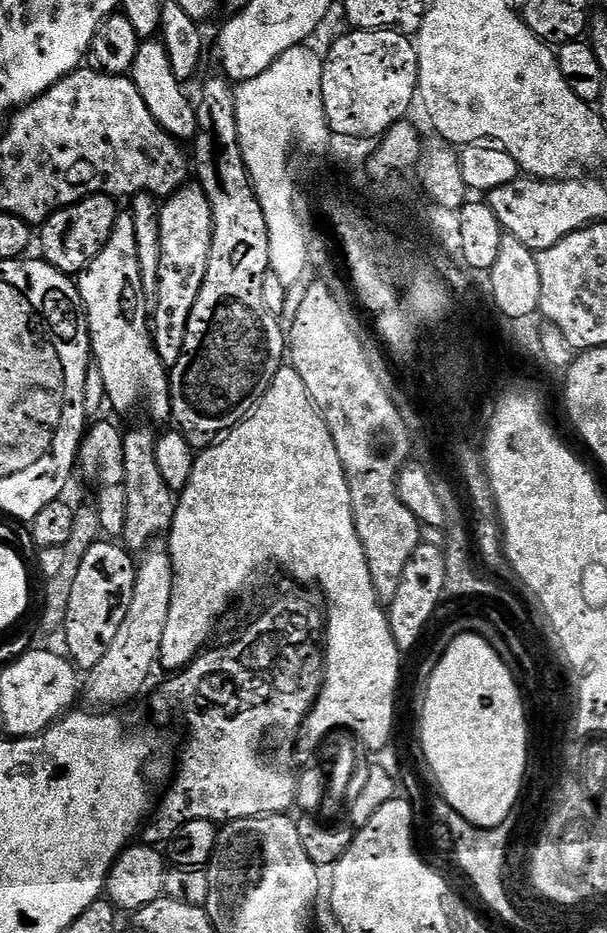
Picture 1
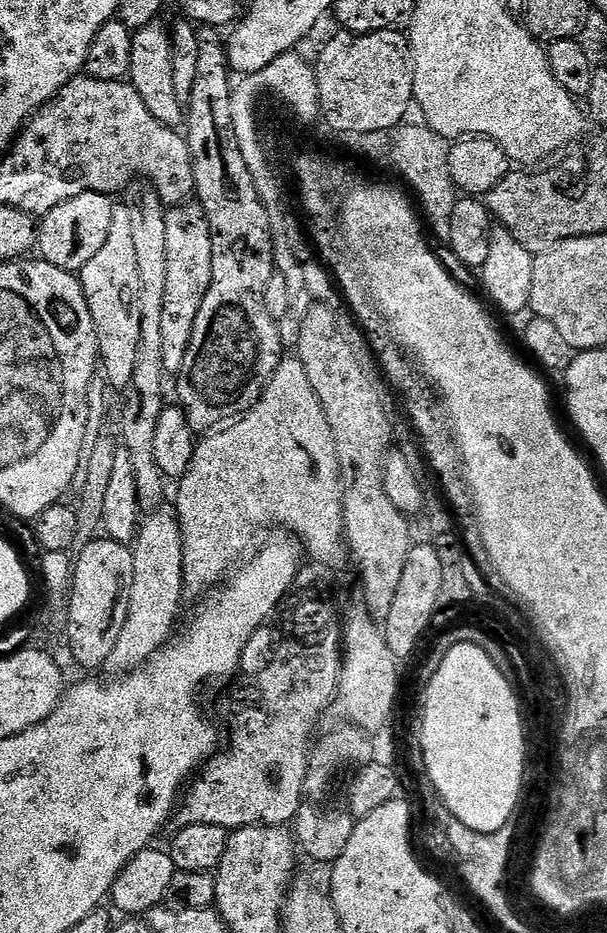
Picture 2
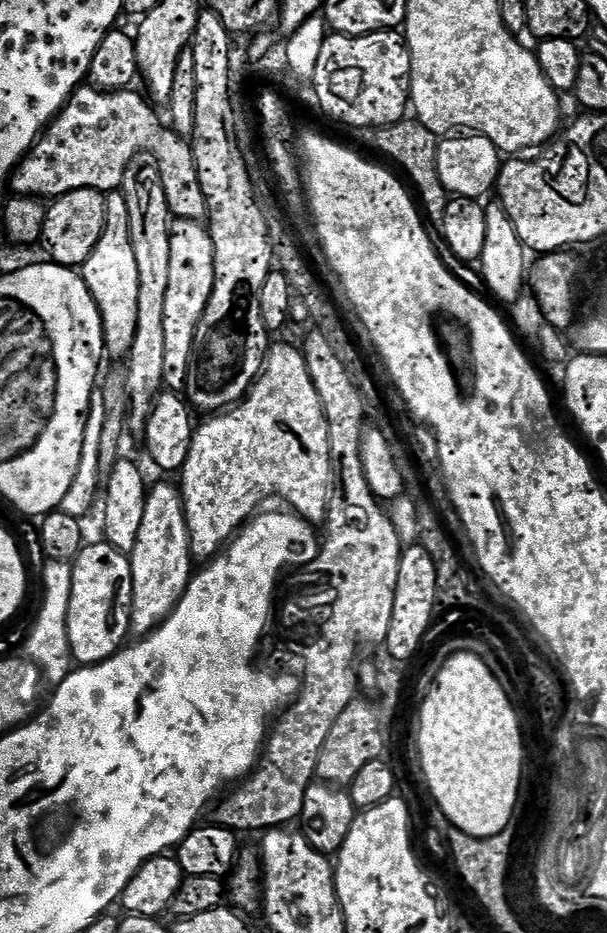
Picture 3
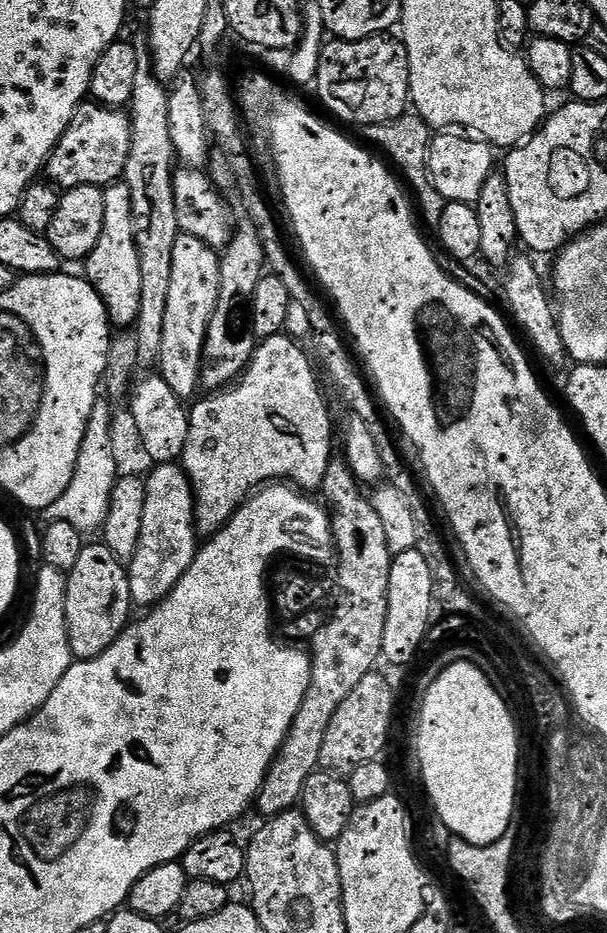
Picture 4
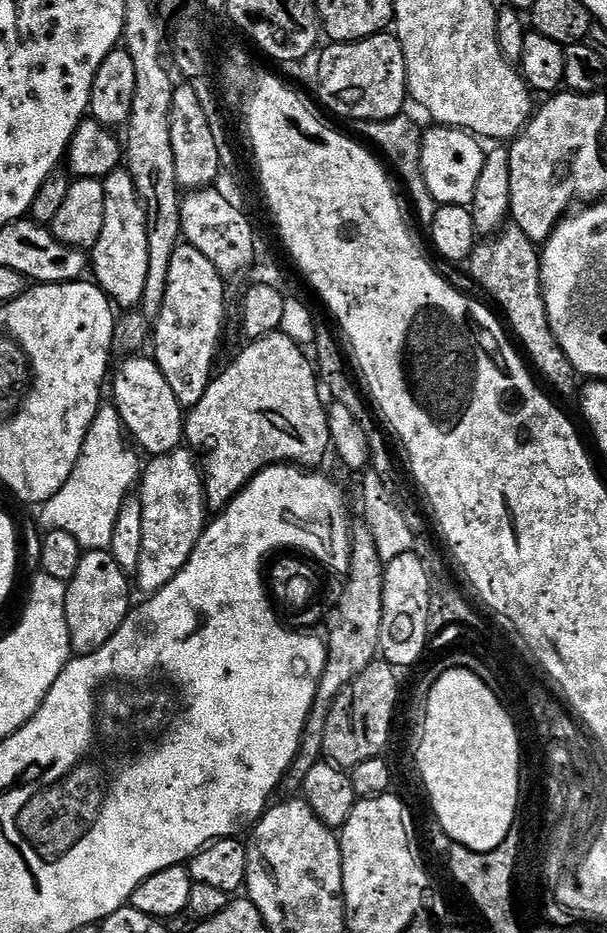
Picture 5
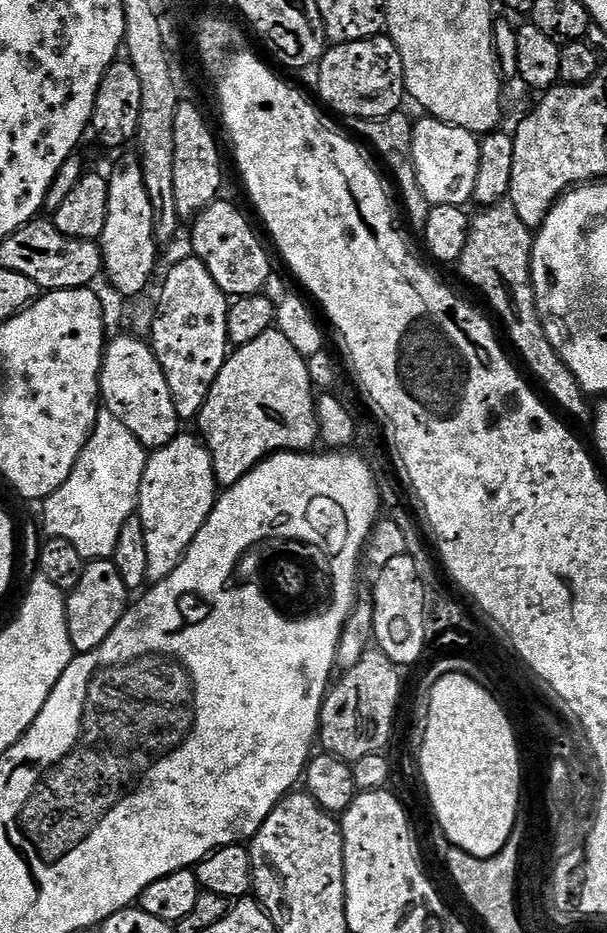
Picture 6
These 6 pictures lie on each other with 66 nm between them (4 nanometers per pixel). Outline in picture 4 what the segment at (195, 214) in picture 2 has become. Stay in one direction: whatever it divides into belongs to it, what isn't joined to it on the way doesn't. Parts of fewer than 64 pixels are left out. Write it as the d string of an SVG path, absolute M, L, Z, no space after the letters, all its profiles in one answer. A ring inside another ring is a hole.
M181 234L174 242L174 267L170 277L170 295L166 301L166 323L162 329L158 375L185 402L191 401L200 388L202 350L210 318L218 302L219 289L220 256L217 249L206 246L202 238Z

